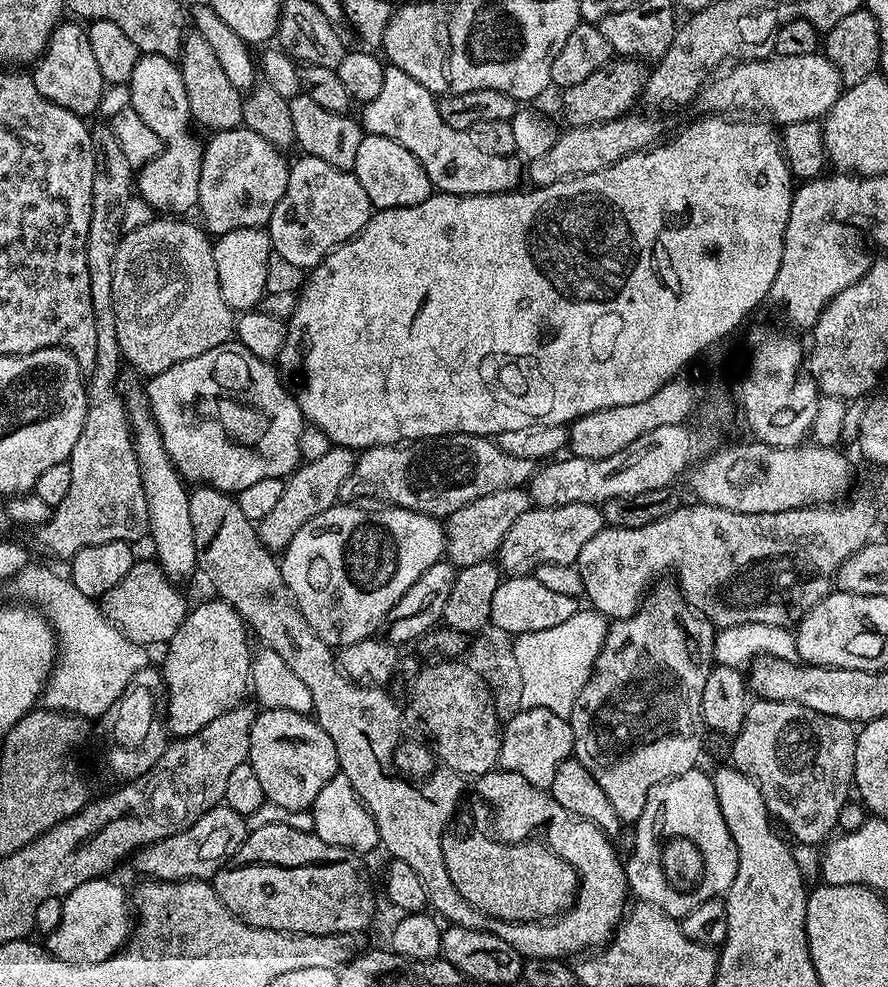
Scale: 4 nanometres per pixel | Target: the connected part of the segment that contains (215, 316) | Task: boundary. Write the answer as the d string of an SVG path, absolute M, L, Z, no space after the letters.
M153 218L146 226L121 235L118 254L114 254L112 263L114 322L121 357L141 377L162 374L162 370L170 370L170 366L178 366L186 358L198 358L198 354L206 354L206 350L214 350L214 346L233 339L234 313L226 298L222 298L222 286L218 286L212 245L203 227L196 222L191 224L188 218Z

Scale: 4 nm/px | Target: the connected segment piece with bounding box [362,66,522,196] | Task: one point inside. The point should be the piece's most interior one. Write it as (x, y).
(406, 112)

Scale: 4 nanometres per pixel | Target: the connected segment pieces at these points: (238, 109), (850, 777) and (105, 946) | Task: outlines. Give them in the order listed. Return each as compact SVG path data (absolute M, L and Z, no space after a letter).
M192 30L185 35L184 44L180 48L178 67L186 88L188 109L195 123L208 127L212 132L234 129L243 123L243 93L223 73L222 66L214 55L214 49L206 42L206 38L202 38L202 34Z
M753 699L746 710L746 722L732 740L731 763L762 790L769 813L788 827L787 835L800 844L823 845L837 831L836 823L844 812L848 792L854 788L854 750L857 729L842 718L819 714L794 702Z
M101 878L82 882L74 890L70 890L68 896L63 897L62 918L58 922L56 929L46 936L47 951L62 962L71 964L93 964L94 962L106 962L116 952L119 952L128 942L130 929L134 920L130 915L130 896L124 893L124 888L120 884L115 884L112 878Z

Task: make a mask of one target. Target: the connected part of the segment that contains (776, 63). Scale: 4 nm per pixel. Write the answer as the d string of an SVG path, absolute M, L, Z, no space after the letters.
M772 54L766 60L745 60L728 70L725 76L717 75L701 88L698 104L705 108L705 113L763 114L765 117L773 116L768 118L783 126L794 122L820 120L827 116L834 102L838 102L842 91L838 70L823 54Z

